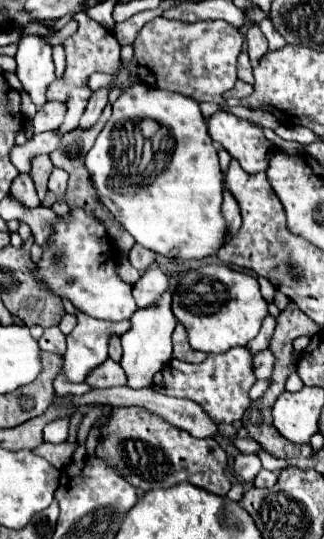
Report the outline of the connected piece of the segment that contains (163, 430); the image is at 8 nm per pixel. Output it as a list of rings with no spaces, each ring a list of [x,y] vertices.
[[[143,407],[115,409],[111,423],[101,429],[97,455],[141,491],[167,489],[183,481],[221,497],[225,497],[231,489],[231,481],[225,475],[227,455],[215,439],[195,439],[187,431],[177,429]]]

